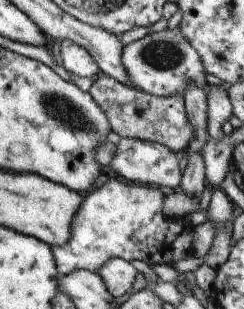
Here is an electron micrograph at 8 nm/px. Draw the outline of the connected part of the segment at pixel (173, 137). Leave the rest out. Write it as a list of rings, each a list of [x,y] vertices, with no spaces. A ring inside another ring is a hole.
[[[104,74],[94,79],[89,92],[96,100],[96,104],[99,104],[100,108],[104,110],[104,114],[108,116],[112,131],[122,138],[164,144],[172,152],[185,152],[188,149],[194,131],[186,114],[183,97],[151,95],[140,89],[128,88],[126,84],[120,84],[118,80]]]

